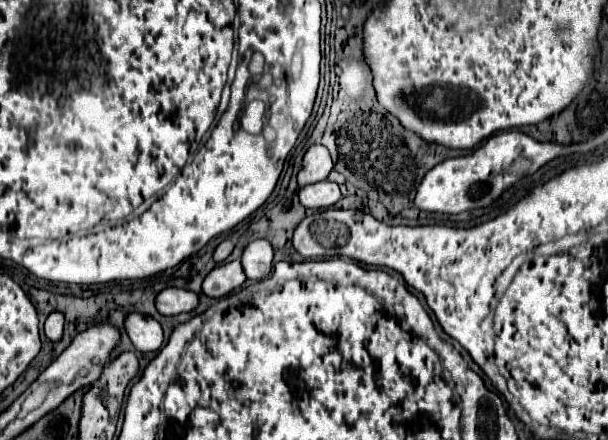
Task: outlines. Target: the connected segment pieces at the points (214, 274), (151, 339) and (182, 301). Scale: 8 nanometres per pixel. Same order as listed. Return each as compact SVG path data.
M233 260L233 262L227 262L227 264L213 268L207 274L207 278L203 282L203 292L209 298L223 298L223 296L231 294L233 290L241 288L245 280L247 280L247 276L243 272L241 262Z
M129 314L125 320L125 330L133 342L133 346L147 354L157 352L163 344L163 330L157 320L143 314Z
M165 288L157 296L157 310L163 316L177 316L181 312L191 312L199 304L199 294L191 290L181 290L181 288Z

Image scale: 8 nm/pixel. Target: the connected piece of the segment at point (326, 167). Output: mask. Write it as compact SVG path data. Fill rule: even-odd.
M311 146L305 156L303 156L303 168L299 170L297 174L297 180L299 180L299 186L309 186L309 184L315 184L315 182L321 182L329 176L329 172L333 170L333 164L331 164L331 156L329 156L329 150L325 146Z

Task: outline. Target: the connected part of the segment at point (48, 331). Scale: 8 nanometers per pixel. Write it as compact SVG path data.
M51 312L47 322L45 322L45 336L51 342L59 342L63 336L63 314L61 312Z

